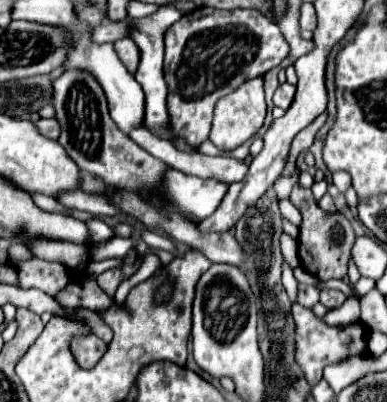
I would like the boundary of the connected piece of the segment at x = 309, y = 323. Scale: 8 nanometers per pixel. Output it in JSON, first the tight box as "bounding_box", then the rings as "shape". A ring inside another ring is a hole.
{"bounding_box":[292,304,368,386],"shape":[[[300,304],[292,306],[292,318],[296,322],[296,350],[294,358],[296,364],[302,368],[304,378],[310,386],[314,386],[322,378],[322,368],[328,364],[336,364],[352,354],[366,354],[368,330],[362,324],[348,324],[348,326],[326,326],[322,318],[316,318],[310,308]]]}

